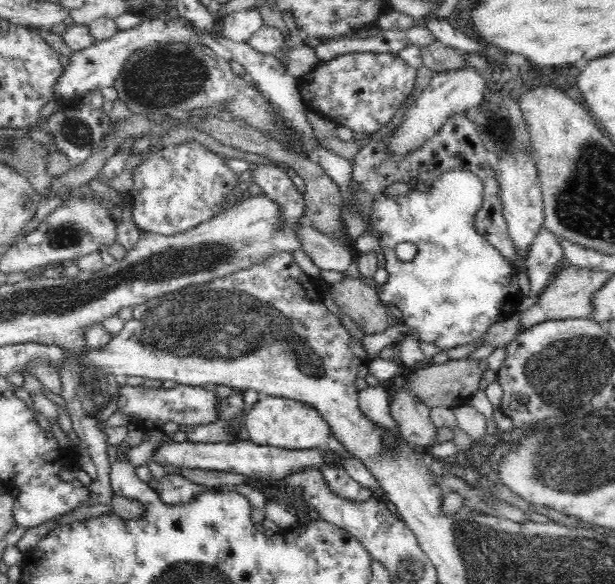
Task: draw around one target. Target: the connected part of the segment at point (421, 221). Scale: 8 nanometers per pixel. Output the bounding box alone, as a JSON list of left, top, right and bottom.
[369,170,522,351]

